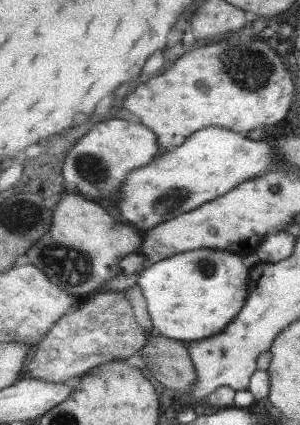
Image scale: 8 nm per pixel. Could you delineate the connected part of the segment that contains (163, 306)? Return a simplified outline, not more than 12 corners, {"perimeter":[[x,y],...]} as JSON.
{"perimeter":[[198,248],[136,284],[153,328],[198,341],[247,298],[242,255]]}

